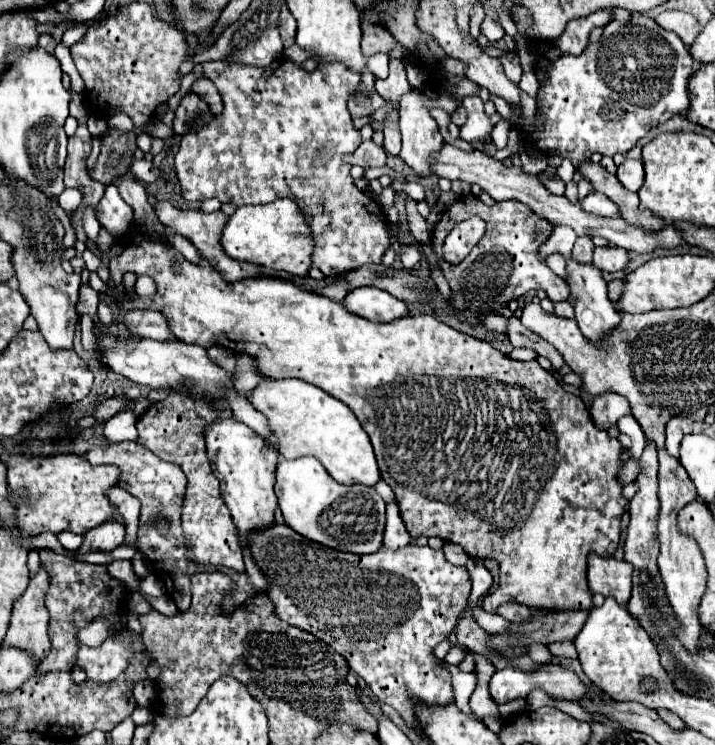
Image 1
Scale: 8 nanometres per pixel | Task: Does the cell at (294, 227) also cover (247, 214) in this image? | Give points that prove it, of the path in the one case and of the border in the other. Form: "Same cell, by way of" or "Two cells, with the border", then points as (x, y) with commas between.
Same cell, by way of (290, 229), (278, 234)

